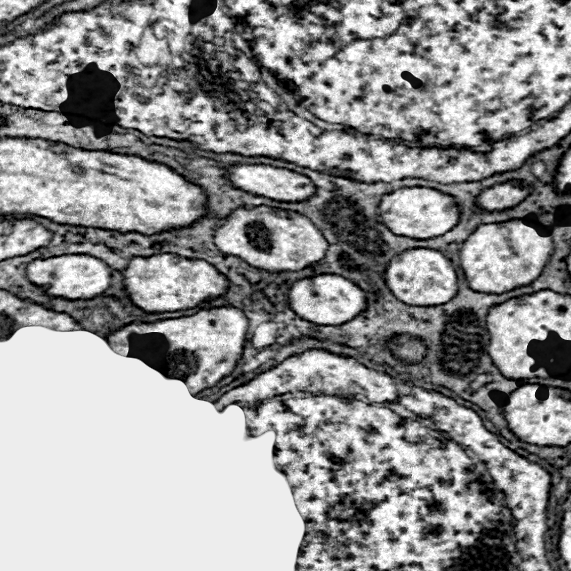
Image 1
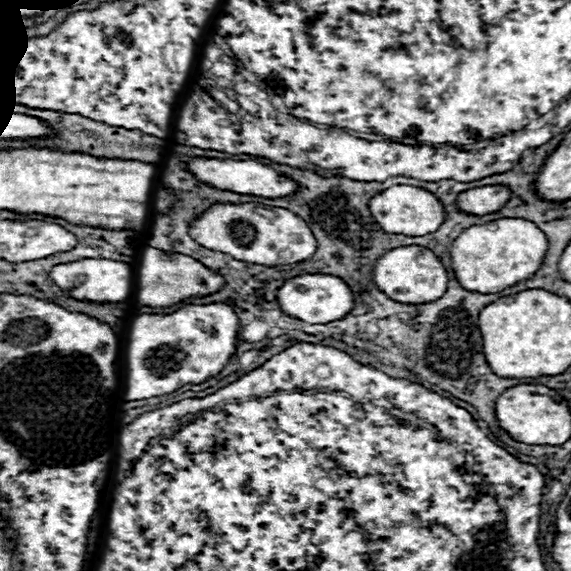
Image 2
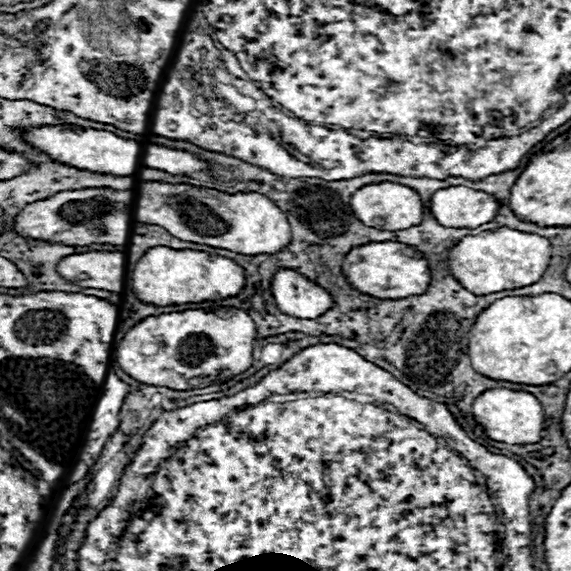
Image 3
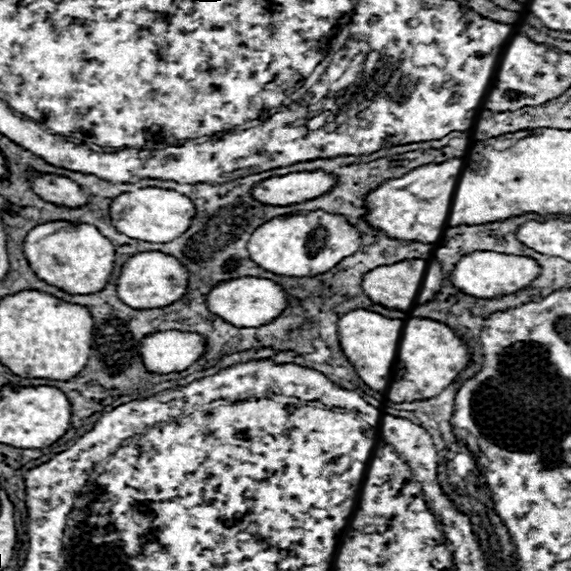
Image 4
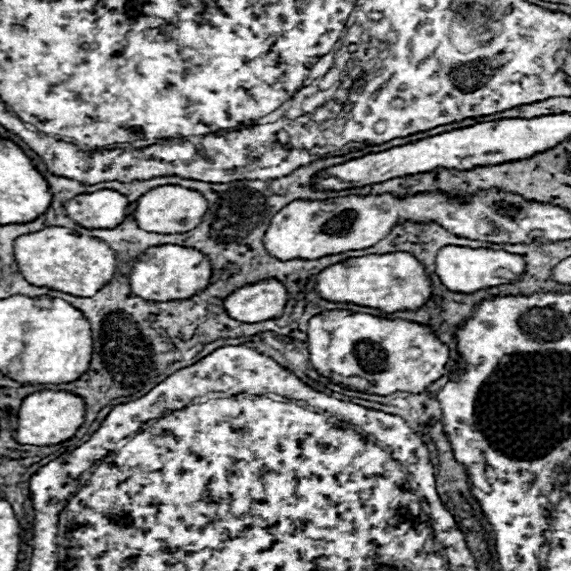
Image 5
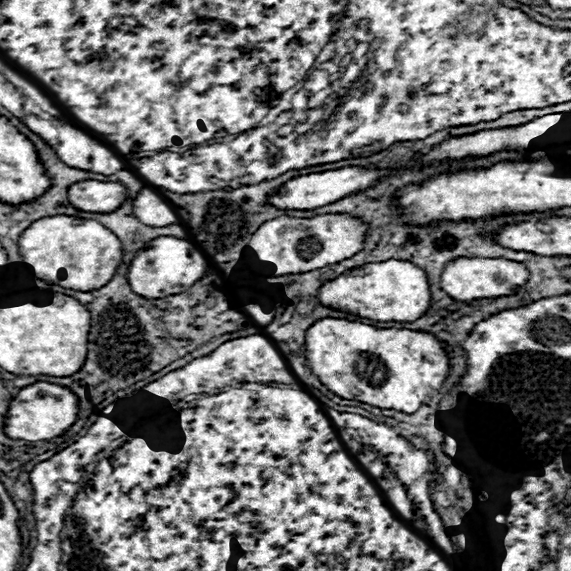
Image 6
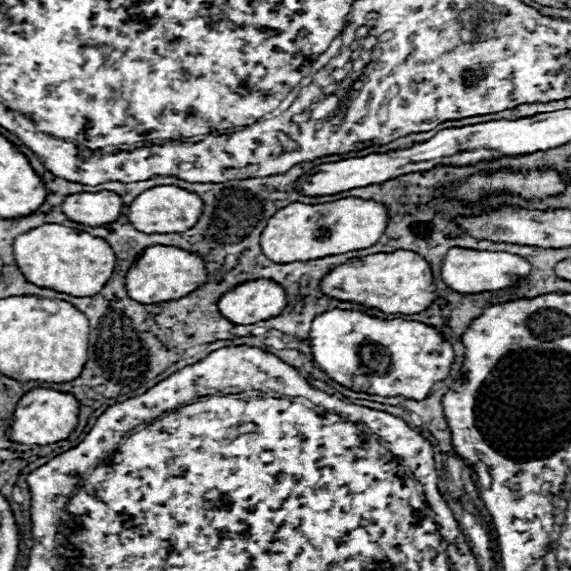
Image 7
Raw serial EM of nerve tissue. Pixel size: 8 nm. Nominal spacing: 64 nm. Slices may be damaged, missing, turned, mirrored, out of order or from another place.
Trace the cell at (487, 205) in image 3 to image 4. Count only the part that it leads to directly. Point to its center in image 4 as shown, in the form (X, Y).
(63, 191)

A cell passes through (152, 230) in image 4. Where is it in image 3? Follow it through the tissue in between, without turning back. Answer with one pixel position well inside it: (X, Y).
(388, 206)

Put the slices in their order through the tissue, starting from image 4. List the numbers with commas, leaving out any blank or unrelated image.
4, 1, 2, 6, 7, 5, 3

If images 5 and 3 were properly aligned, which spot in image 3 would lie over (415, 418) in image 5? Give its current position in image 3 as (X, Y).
(144, 414)

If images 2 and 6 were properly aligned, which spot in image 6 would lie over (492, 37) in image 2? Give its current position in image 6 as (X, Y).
(60, 51)

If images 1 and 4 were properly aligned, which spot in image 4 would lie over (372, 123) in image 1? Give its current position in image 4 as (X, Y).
(204, 125)

